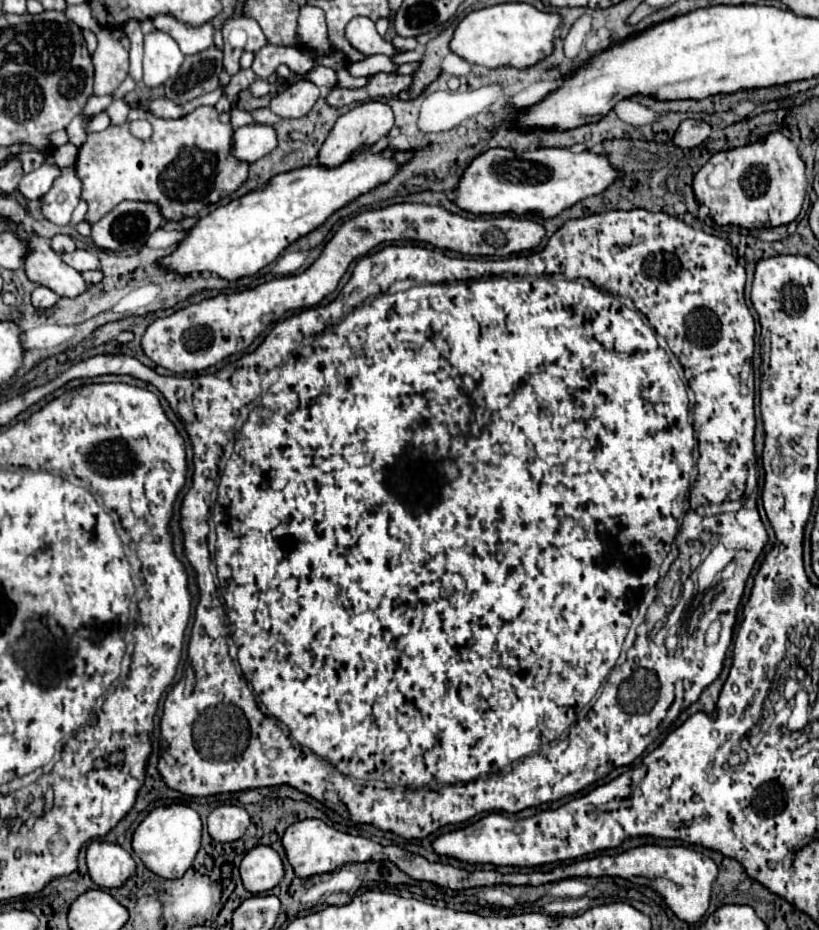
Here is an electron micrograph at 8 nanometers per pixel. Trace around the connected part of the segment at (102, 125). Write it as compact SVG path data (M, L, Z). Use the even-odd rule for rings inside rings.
M103 110L101 114L97 114L91 122L89 122L89 128L87 128L87 132L95 132L95 130L105 130L107 126L111 124L111 118L107 116L107 112Z

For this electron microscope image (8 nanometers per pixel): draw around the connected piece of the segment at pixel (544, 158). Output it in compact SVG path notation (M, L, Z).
M491 148L477 156L463 174L455 204L473 214L535 214L551 218L587 196L601 194L621 176L623 172L613 168L607 156L589 150L577 154L569 152L569 148L537 148L517 156L505 148Z

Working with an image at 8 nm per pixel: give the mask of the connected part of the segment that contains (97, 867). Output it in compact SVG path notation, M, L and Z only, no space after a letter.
M93 840L87 846L87 868L99 888L117 888L135 872L135 862L121 846Z

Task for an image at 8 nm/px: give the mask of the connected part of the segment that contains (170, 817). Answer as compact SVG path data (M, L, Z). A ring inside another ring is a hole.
M173 804L165 808L155 808L133 832L133 852L141 862L161 878L181 878L185 870L193 864L195 854L201 844L201 818L195 810L183 804Z

